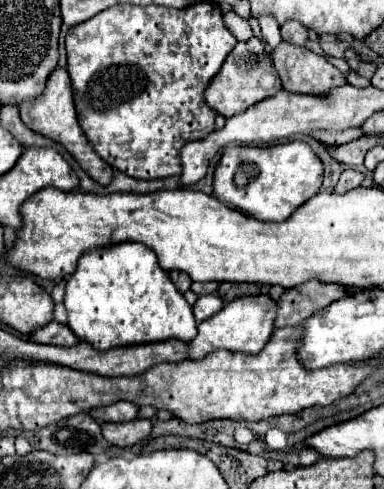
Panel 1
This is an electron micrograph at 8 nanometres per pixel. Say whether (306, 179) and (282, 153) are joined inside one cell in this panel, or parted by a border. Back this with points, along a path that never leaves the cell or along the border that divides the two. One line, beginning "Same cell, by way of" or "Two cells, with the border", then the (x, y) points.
Same cell, by way of (287, 167)

